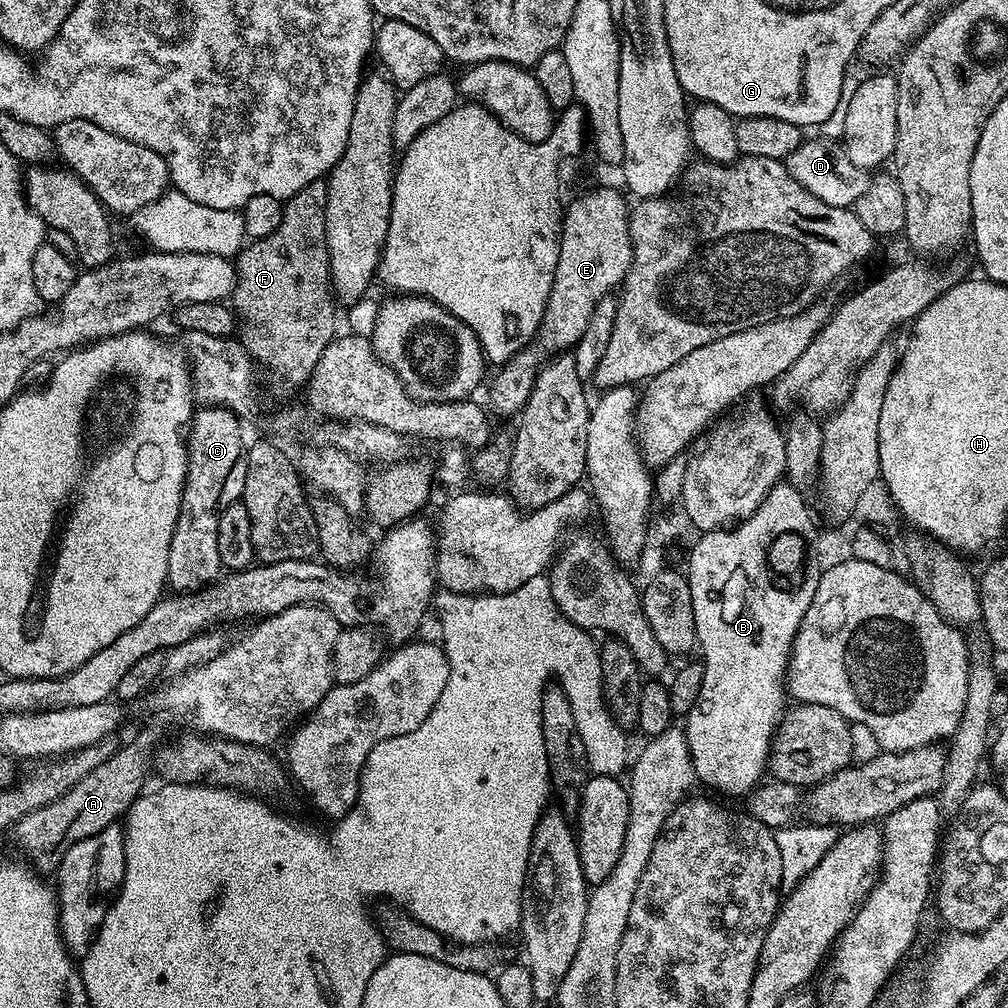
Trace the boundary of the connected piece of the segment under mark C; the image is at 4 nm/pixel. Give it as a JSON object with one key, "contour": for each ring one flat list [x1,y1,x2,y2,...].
{"contour":[[201,407,193,415,192,423,186,432,188,446,188,469,184,479,184,493,180,503,178,522,174,526,174,534,170,538,170,550,166,570,168,571,167,583,172,584,177,593,191,594,208,587,221,575,222,565,218,558,218,518,226,506,241,499,246,486,246,439,240,429,241,417,235,416,228,408]]}

